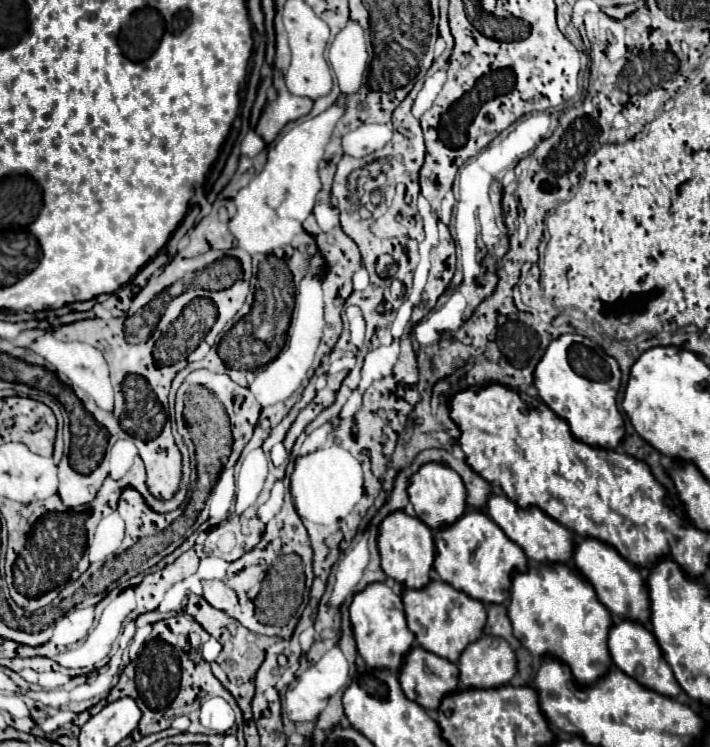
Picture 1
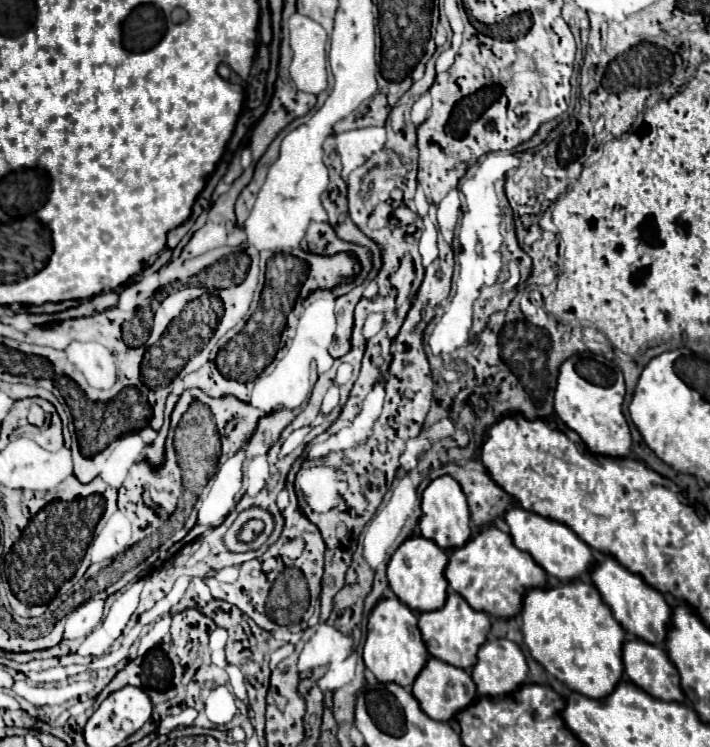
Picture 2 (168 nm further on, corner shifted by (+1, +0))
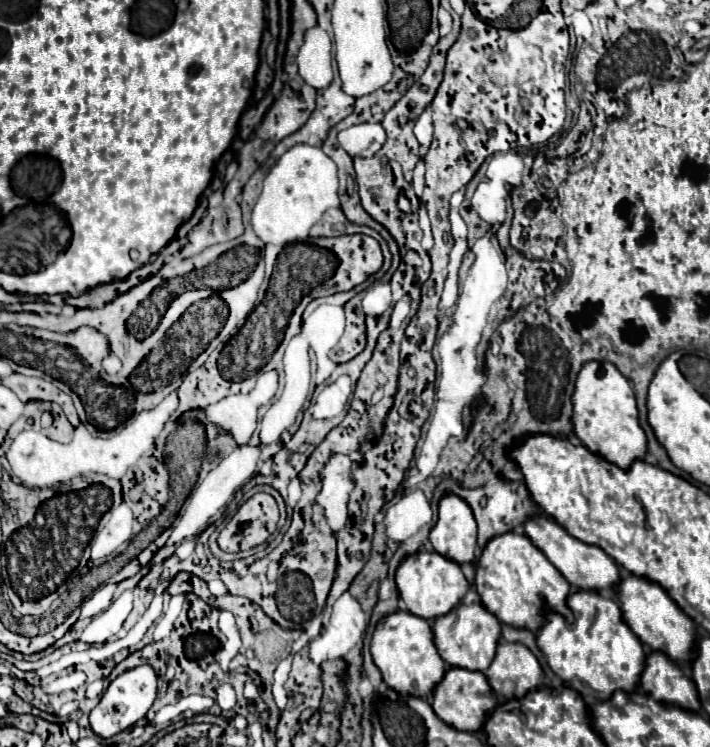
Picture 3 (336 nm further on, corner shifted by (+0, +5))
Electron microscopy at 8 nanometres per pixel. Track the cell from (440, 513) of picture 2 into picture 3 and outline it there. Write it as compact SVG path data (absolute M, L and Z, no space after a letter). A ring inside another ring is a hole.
M457 494L441 496L439 518L429 532L429 542L435 552L457 564L475 562L477 524L463 498Z

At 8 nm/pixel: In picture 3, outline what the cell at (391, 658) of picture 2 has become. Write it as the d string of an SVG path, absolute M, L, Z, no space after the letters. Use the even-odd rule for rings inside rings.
M397 610L379 620L369 650L375 666L383 674L383 682L399 694L413 694L427 700L447 670L433 644L433 632L429 622L405 610Z

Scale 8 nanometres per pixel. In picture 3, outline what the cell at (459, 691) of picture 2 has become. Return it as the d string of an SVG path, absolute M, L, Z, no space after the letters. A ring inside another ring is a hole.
M449 668L443 680L433 688L433 710L435 714L457 730L481 730L487 714L497 706L495 694L491 694L491 686L487 686L487 678L483 672L473 672L465 668Z

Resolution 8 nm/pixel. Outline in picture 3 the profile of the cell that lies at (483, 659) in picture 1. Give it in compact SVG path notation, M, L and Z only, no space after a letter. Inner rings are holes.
M499 642L495 658L485 670L485 676L499 700L513 700L539 688L543 670L537 658L523 644Z

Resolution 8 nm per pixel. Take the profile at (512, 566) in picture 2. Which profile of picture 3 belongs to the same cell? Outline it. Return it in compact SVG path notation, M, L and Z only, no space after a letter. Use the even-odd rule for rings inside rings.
M505 532L485 544L475 566L475 588L483 606L501 622L515 628L529 628L535 632L543 624L543 606L559 610L569 622L573 618L565 604L569 582L555 566L551 566L551 562L547 562L539 548L527 542L527 536L523 534Z

